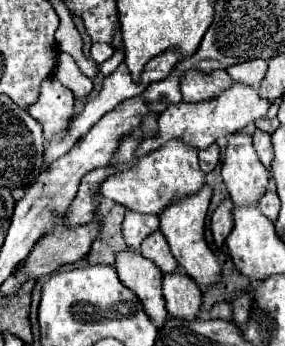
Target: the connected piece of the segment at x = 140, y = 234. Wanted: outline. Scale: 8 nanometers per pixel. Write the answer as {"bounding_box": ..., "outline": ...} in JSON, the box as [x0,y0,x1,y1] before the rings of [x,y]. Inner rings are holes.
{"bounding_box":[122,210,158,250],"outline":[[[126,210],[124,222],[122,222],[122,234],[130,248],[138,250],[140,242],[158,228],[158,216],[154,214],[140,214],[134,210]]]}

